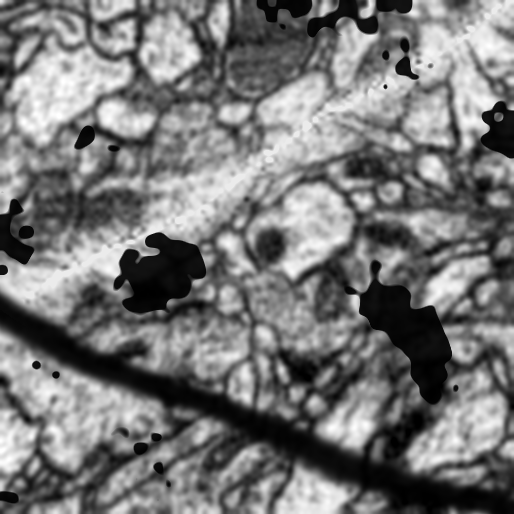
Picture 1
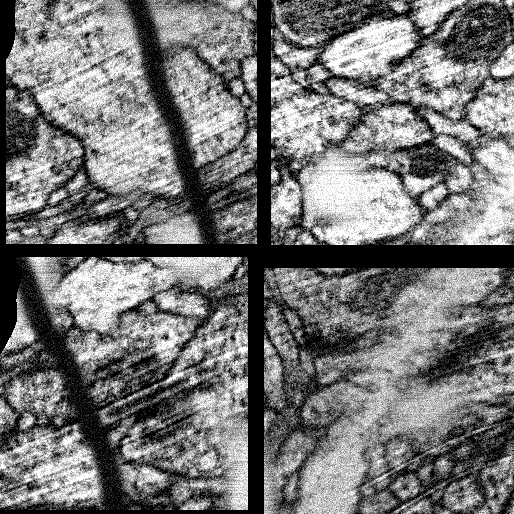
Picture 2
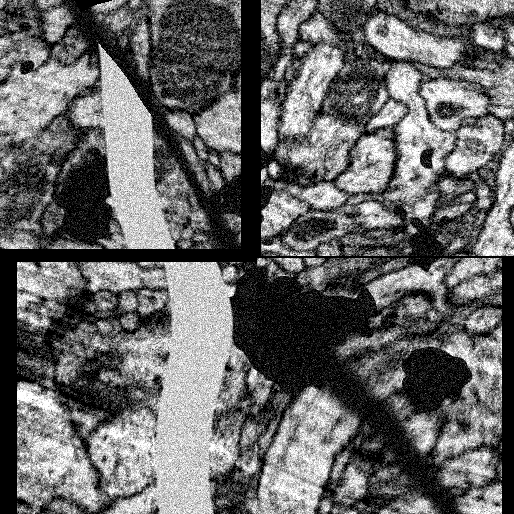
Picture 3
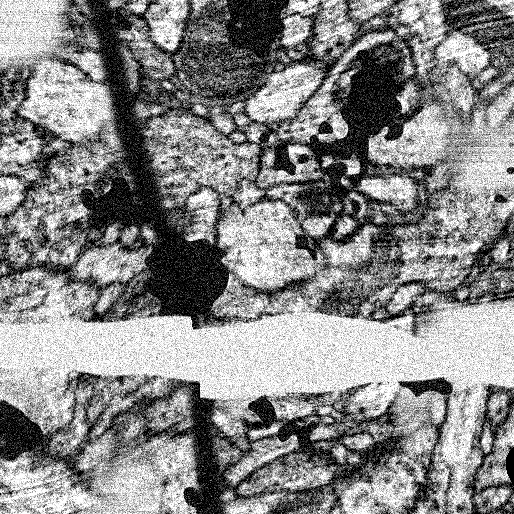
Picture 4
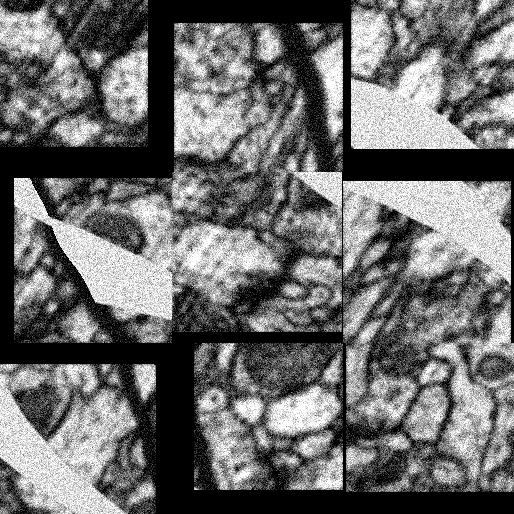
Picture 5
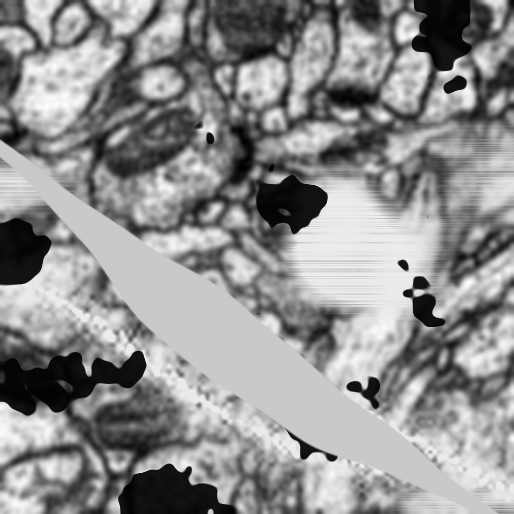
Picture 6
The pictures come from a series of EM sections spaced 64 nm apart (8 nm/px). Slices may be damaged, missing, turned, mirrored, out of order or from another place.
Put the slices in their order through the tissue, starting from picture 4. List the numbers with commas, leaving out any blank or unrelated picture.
4, 2, 1, 3, 5, 6

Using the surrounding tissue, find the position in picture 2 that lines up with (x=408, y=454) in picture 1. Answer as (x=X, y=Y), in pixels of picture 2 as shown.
(x=450, y=386)

